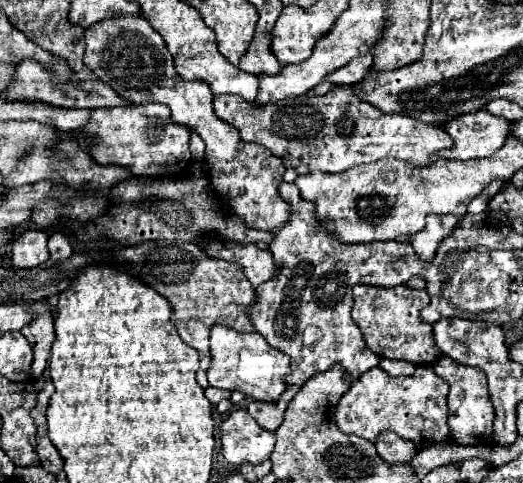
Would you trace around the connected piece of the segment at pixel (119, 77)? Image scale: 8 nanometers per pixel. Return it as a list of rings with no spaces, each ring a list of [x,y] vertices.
[[[110,18],[90,26],[86,38],[86,66],[112,90],[130,98],[134,104],[160,102],[172,108],[172,120],[190,126],[206,144],[204,164],[208,166],[208,180],[212,190],[224,204],[224,210],[242,218],[246,226],[276,232],[286,226],[290,206],[280,198],[278,186],[282,182],[284,166],[270,150],[258,144],[248,144],[240,138],[234,126],[222,122],[212,108],[212,94],[206,82],[186,82],[178,78],[172,54],[166,50],[162,36],[142,18]]]

